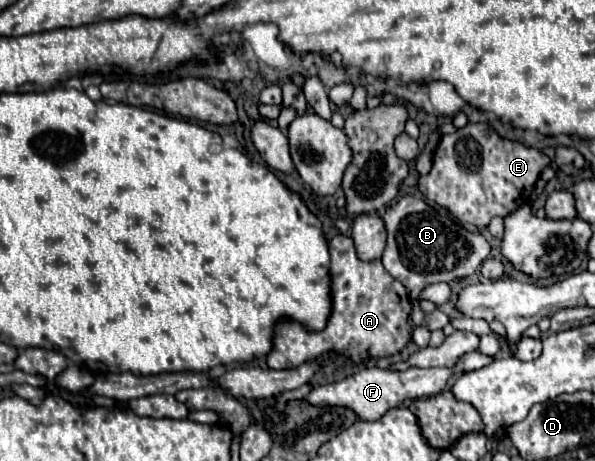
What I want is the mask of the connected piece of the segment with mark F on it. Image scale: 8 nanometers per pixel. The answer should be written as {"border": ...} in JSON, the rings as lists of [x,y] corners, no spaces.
{"border":[[[476,349],[472,353],[466,353],[452,369],[444,369],[444,367],[440,367],[440,369],[436,369],[436,367],[430,367],[430,369],[408,367],[404,371],[392,371],[392,369],[388,371],[388,369],[380,369],[380,367],[362,367],[360,371],[346,375],[342,381],[320,385],[320,387],[312,389],[310,395],[304,397],[304,401],[310,403],[310,405],[316,405],[316,407],[324,407],[324,405],[346,407],[346,409],[352,409],[358,415],[358,419],[362,419],[362,421],[378,421],[388,409],[398,407],[406,399],[414,401],[414,399],[430,397],[430,395],[436,395],[436,393],[444,391],[446,381],[450,379],[450,375],[454,371],[474,371],[474,369],[480,369],[488,363],[492,363],[492,357],[486,357]]]}

